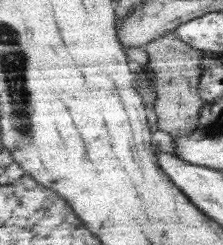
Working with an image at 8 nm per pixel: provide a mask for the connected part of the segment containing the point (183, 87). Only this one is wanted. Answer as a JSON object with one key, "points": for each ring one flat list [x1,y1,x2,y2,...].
{"points":[[176,31,154,40,144,50,149,56,147,64,155,72,158,99,154,102,153,109,157,115,156,129,173,138,193,134,200,126,200,114,205,105,200,95,200,82,204,72,202,60,206,52,177,38]]}

